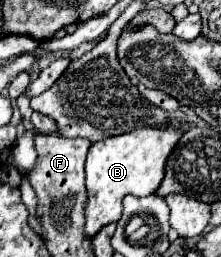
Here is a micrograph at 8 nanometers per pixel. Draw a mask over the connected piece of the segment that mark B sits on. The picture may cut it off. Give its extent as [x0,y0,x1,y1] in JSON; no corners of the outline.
[84,124,182,238]

